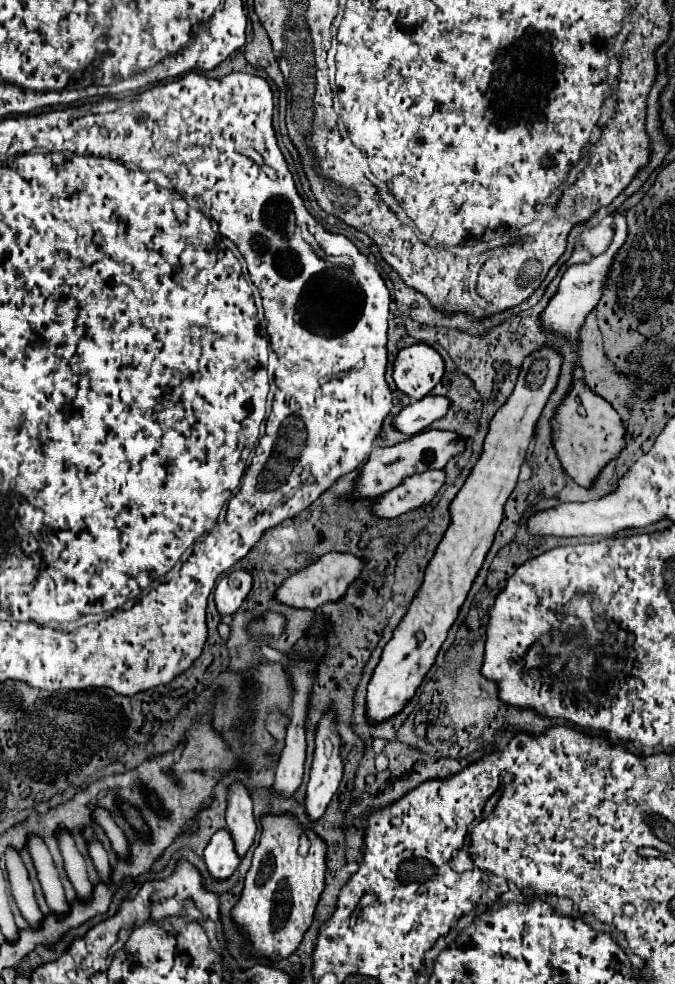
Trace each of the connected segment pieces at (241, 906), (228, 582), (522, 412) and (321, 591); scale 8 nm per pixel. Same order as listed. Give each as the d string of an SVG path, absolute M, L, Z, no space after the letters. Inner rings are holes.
M262 814L260 822L262 838L254 850L242 898L232 908L232 918L250 936L256 956L282 960L300 946L304 932L312 924L316 904L324 890L328 844L312 828L306 828L310 850L308 856L300 856L298 848L304 830L294 814Z
M230 572L228 576L222 576L214 592L220 616L232 616L244 602L250 588L252 588L250 572Z
M550 348L532 352L522 366L522 372L512 396L492 418L488 436L484 440L484 452L480 460L476 462L476 466L472 468L470 476L466 478L464 486L460 488L460 492L450 504L450 526L426 568L424 582L418 594L414 596L406 616L396 626L392 640L384 646L382 658L368 684L366 702L368 702L368 718L372 722L386 720L392 714L400 712L404 704L414 696L416 688L422 684L426 672L434 664L436 654L442 642L446 640L446 634L450 626L454 624L458 610L464 604L466 594L504 518L504 504L516 486L520 466L526 462L528 446L534 440L536 420L540 418L540 412L546 406L548 396L552 394L556 386L560 364L562 364L562 358L558 356L558 352ZM534 362L544 362L546 366L544 382L538 388L530 388L530 384L526 382L526 376Z
M330 552L318 558L318 562L310 564L308 568L300 570L298 574L294 574L292 578L288 578L276 592L278 600L290 606L298 606L298 608L320 608L326 602L332 600L340 600L350 582L354 582L362 570L366 566L366 558L358 558L354 554L340 554L340 552Z

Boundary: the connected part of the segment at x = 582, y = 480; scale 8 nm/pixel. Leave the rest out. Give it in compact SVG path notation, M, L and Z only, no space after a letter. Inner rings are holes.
M576 366L572 376L572 388L564 396L552 418L552 444L566 474L576 484L590 486L596 472L602 470L604 464L620 452L620 446L624 446L624 424L612 404L586 386L582 366Z

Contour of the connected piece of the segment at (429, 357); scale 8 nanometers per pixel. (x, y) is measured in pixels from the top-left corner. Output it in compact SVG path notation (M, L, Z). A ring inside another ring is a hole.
M428 344L402 348L394 362L396 386L414 400L424 398L444 376L444 358Z

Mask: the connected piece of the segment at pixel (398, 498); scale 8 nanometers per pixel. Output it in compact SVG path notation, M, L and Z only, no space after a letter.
M444 470L414 474L412 478L406 478L400 486L390 490L388 494L382 494L378 502L372 506L372 510L380 518L396 518L404 512L410 512L414 508L432 502L432 498L438 494L444 482L446 482Z

